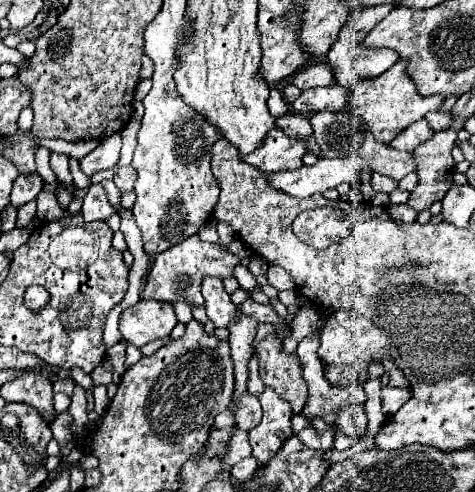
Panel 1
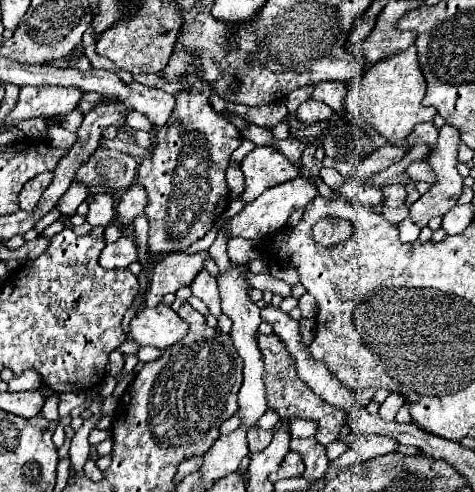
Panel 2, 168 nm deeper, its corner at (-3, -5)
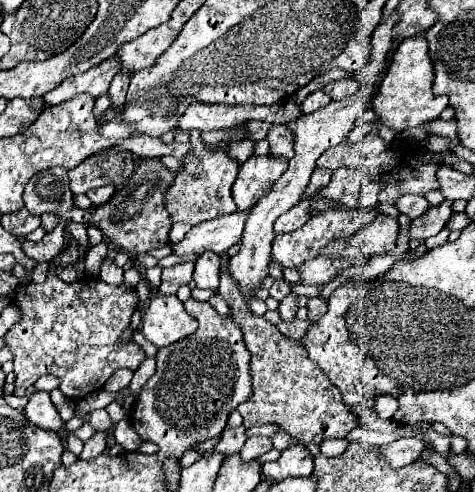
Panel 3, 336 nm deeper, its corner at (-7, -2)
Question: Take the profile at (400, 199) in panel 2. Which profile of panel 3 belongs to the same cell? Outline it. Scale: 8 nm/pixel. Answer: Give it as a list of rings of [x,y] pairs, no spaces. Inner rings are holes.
[[[404,194],[396,200],[396,208],[410,218],[416,218],[416,216],[424,214],[428,210],[428,206],[430,204],[426,202],[424,196],[414,196],[414,194]]]

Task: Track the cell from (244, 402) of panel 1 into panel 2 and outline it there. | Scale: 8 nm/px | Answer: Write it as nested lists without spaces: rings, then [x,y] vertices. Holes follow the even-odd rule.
[[[258,427],[248,429],[248,449],[250,449],[250,453],[264,451],[266,445],[270,445],[270,441],[272,441],[272,431],[264,431],[264,429],[258,429]]]

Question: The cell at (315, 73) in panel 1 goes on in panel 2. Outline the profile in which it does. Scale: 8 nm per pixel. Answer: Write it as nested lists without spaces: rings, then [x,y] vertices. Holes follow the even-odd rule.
[[[324,81],[324,83],[316,85],[312,97],[316,101],[324,101],[326,105],[330,105],[334,109],[334,113],[344,117],[346,93],[348,93],[348,85],[344,85],[342,81]]]

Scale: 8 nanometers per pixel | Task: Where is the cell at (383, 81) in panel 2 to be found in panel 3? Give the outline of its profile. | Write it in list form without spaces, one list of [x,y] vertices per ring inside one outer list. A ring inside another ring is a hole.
[[[416,34],[412,38],[402,40],[370,102],[378,120],[394,132],[402,132],[422,122],[436,120],[440,112],[448,106],[448,98],[432,94],[432,80],[434,80],[434,68],[428,58],[428,44],[424,34]]]

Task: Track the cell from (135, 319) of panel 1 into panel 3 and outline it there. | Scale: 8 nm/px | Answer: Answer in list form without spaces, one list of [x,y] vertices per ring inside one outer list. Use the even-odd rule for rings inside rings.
[[[176,294],[172,296],[152,296],[144,316],[142,334],[158,348],[170,346],[192,332],[196,332],[198,322],[184,310]]]

